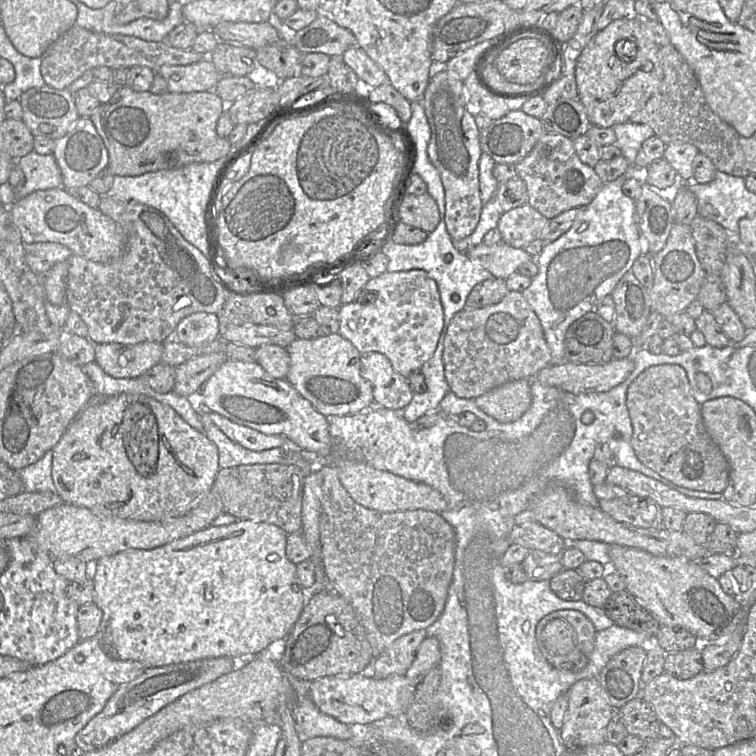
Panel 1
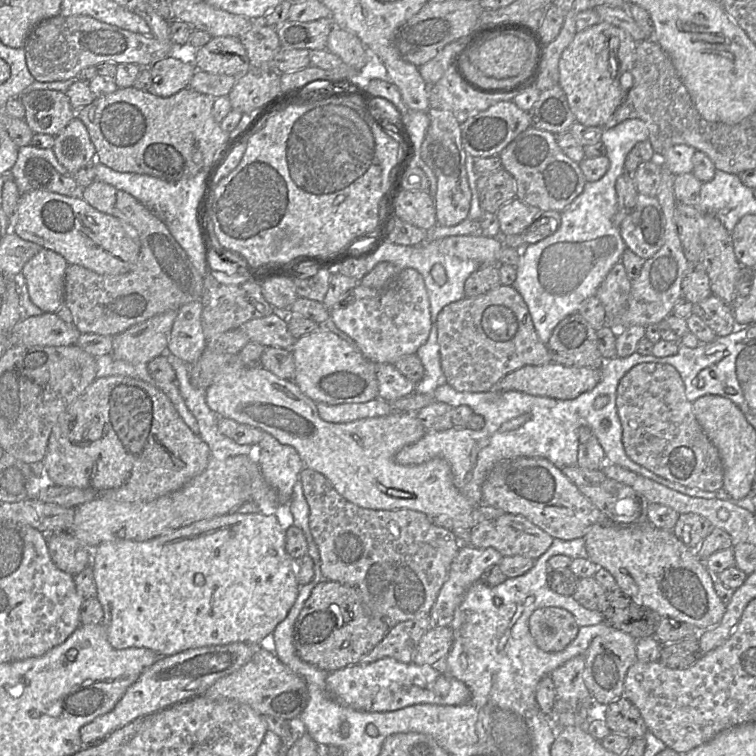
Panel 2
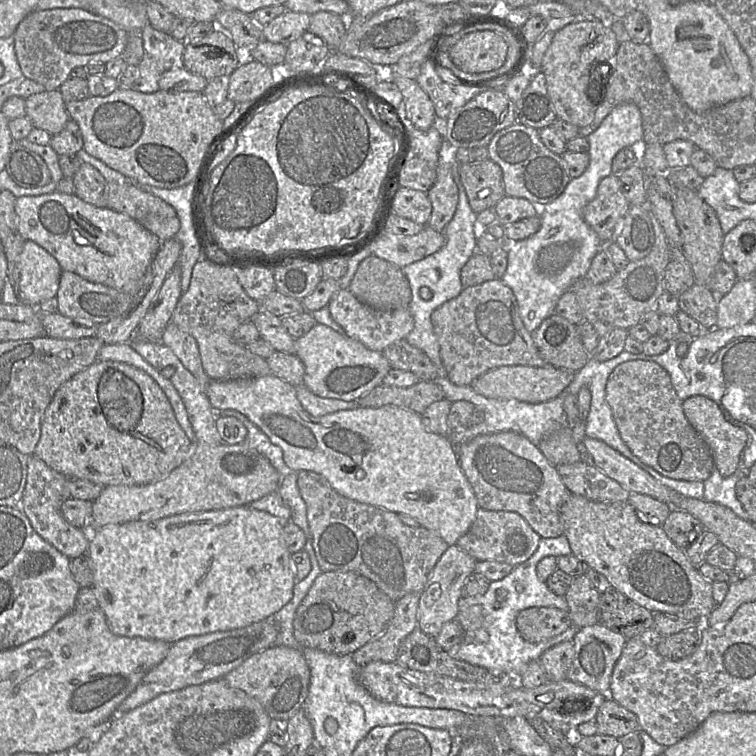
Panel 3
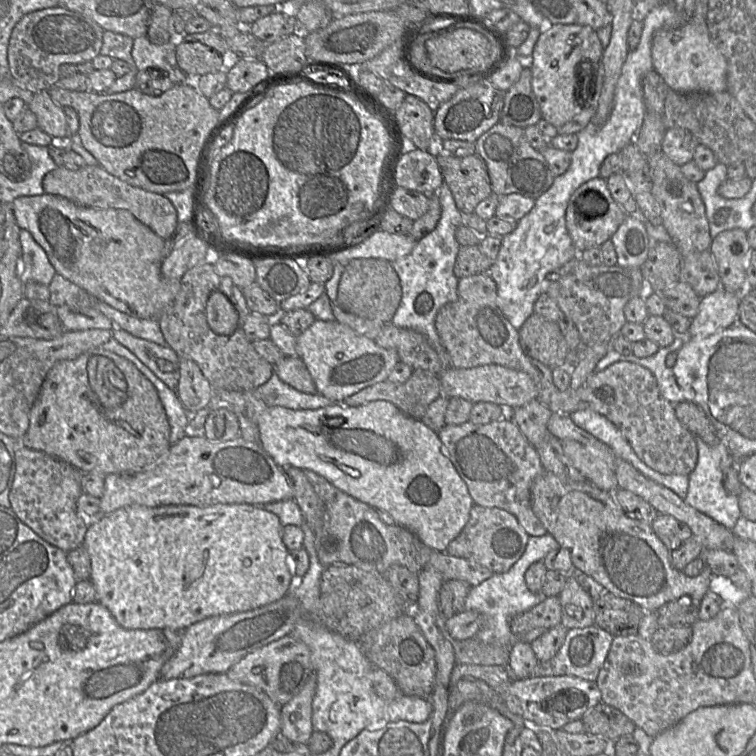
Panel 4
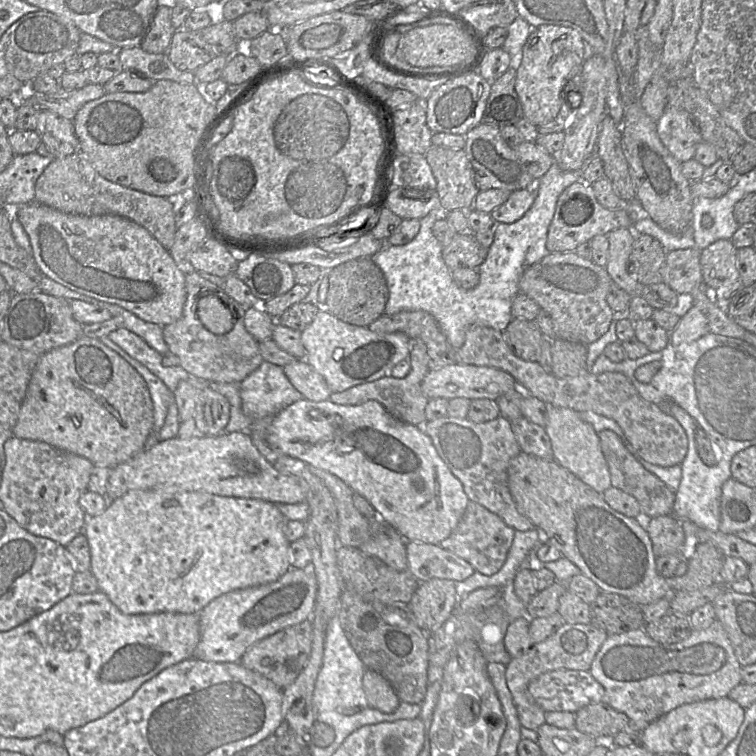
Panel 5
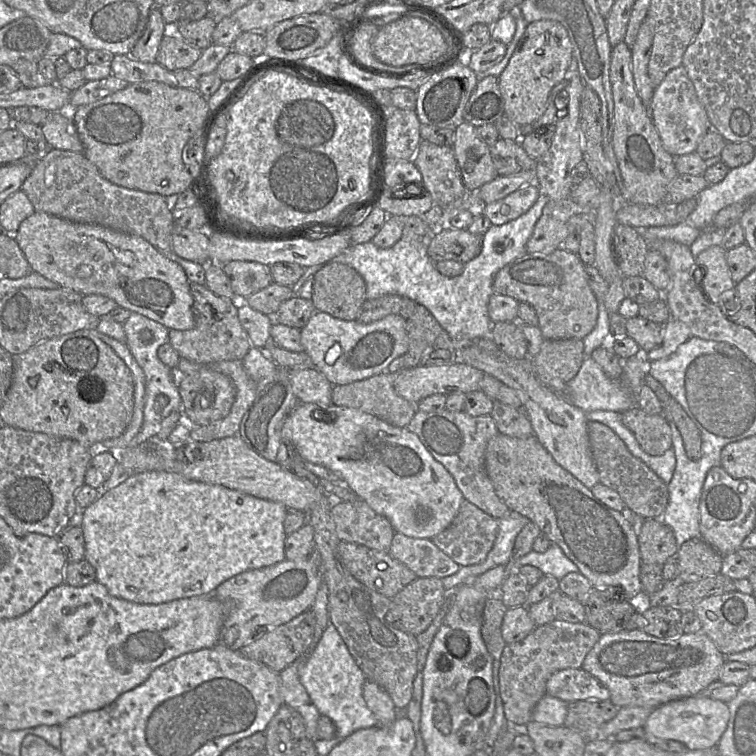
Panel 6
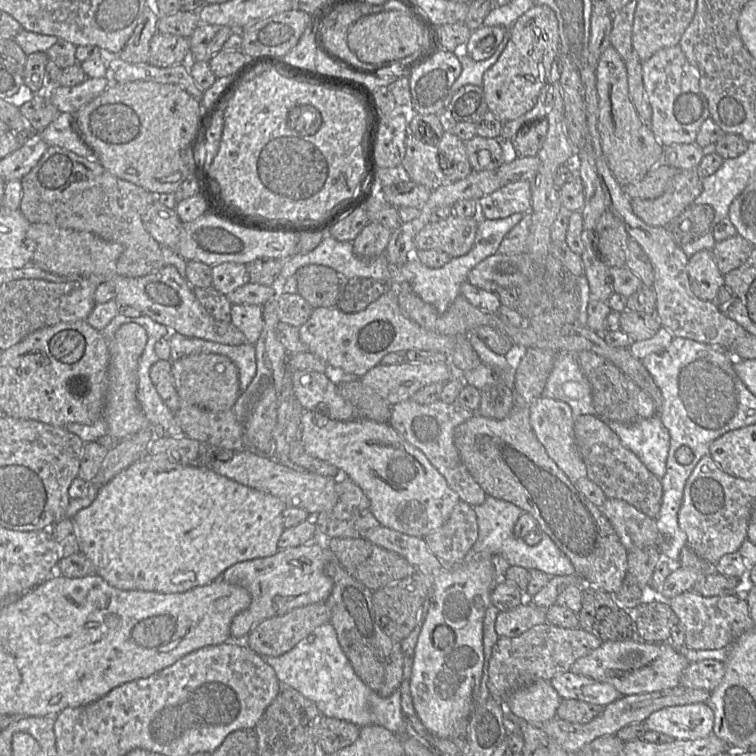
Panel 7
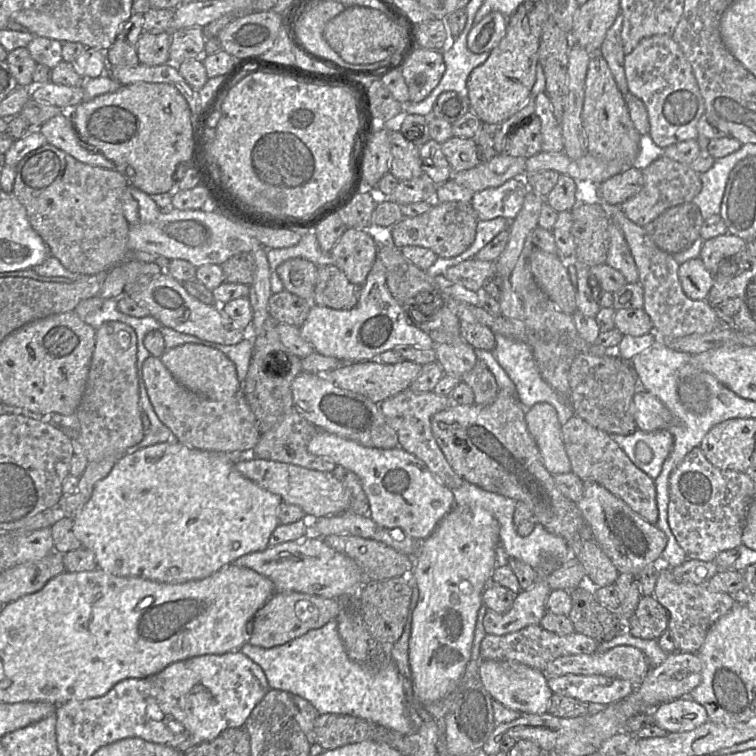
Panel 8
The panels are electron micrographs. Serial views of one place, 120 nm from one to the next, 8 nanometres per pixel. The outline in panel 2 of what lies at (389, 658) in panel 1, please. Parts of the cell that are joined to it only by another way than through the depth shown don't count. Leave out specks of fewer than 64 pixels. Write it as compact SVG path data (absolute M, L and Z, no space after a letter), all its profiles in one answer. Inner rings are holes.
M429 617L407 620L389 628L385 637L357 664L370 664L382 658L393 658L412 664L420 639L431 629Z

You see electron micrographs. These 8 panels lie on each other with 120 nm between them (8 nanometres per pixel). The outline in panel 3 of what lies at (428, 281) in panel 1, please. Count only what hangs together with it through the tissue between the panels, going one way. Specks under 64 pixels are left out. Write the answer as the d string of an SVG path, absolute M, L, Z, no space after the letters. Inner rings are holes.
M349 288L333 295L329 310L333 320L343 328L347 336L373 351L382 352L394 342L405 340L414 328L414 319L408 308L389 311L374 309L358 301Z

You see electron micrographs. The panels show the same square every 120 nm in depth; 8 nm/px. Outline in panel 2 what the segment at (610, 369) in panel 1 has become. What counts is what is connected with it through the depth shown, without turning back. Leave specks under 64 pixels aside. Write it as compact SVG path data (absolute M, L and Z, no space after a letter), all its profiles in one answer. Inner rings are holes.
M551 362L540 366L524 366L515 370L499 380L494 385L494 390L502 392L519 391L533 396L567 400L592 390L598 384L600 378L600 368L570 367Z

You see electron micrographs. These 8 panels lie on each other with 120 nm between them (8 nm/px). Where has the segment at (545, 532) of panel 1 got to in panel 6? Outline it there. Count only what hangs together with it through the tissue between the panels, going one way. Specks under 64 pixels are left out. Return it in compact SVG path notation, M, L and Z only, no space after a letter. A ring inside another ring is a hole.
M463 500L459 511L443 532L432 538L432 542L460 566L470 566L484 561L493 548L498 534L498 519L485 513L473 503Z

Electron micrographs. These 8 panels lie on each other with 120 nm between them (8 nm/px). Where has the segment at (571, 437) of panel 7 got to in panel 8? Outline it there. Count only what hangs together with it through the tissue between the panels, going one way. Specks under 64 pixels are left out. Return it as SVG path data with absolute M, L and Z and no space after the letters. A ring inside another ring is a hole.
M537 403L526 410L525 419L545 468L552 475L572 472L556 409L549 403Z

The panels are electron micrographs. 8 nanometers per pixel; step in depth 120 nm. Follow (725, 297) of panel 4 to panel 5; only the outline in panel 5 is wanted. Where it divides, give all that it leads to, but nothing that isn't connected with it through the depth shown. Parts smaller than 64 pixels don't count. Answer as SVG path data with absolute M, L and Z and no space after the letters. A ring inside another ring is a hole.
M692 306L670 333L670 347L693 342L708 333L710 331L706 316L698 307Z

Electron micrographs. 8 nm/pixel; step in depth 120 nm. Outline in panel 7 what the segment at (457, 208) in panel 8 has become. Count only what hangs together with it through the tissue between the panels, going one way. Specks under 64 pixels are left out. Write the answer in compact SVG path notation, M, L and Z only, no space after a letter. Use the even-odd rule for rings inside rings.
M451 215L429 222L415 237L416 249L442 251L452 258L464 256L474 247L478 226L473 218Z

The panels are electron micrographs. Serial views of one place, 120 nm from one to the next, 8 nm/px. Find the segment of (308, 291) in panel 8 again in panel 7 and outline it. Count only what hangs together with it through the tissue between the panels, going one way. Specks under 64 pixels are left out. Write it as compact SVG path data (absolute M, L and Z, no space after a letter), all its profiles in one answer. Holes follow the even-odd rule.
M309 264L300 267L295 275L297 291L313 308L335 307L343 288L343 277L334 269Z

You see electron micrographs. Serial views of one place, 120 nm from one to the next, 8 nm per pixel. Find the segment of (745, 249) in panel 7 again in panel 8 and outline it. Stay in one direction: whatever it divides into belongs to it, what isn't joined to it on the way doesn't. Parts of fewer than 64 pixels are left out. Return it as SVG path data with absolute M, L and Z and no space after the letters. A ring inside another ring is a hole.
M726 233L704 240L699 257L703 261L707 270L717 275L721 268L721 263L731 258L729 262L738 258L747 241L743 238Z

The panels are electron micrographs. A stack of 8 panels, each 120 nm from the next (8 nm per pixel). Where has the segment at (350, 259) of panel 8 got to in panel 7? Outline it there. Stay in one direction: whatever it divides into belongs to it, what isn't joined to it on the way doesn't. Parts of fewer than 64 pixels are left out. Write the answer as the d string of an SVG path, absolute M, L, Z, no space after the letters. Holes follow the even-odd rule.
M368 223L353 240L353 252L360 258L374 258L384 253L391 230L379 223Z

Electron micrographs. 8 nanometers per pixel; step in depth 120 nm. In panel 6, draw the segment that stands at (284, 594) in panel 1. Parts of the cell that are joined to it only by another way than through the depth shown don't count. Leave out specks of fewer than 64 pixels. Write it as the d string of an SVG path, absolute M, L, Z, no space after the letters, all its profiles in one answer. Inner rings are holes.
M155 470L133 474L116 487L100 491L99 497L92 504L80 509L77 524L83 531L84 558L95 569L95 580L103 584L114 597L139 604L161 604L181 598L212 594L220 584L237 574L284 561L286 559L284 544L287 537L284 520L288 511L287 507L279 502L256 498L221 485L189 480L180 474Z

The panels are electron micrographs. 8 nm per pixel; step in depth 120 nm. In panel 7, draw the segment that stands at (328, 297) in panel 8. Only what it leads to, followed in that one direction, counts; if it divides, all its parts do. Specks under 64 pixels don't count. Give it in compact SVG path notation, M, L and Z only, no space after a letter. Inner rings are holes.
M370 278L344 279L336 307L345 313L356 313L376 301L388 288L386 282Z

